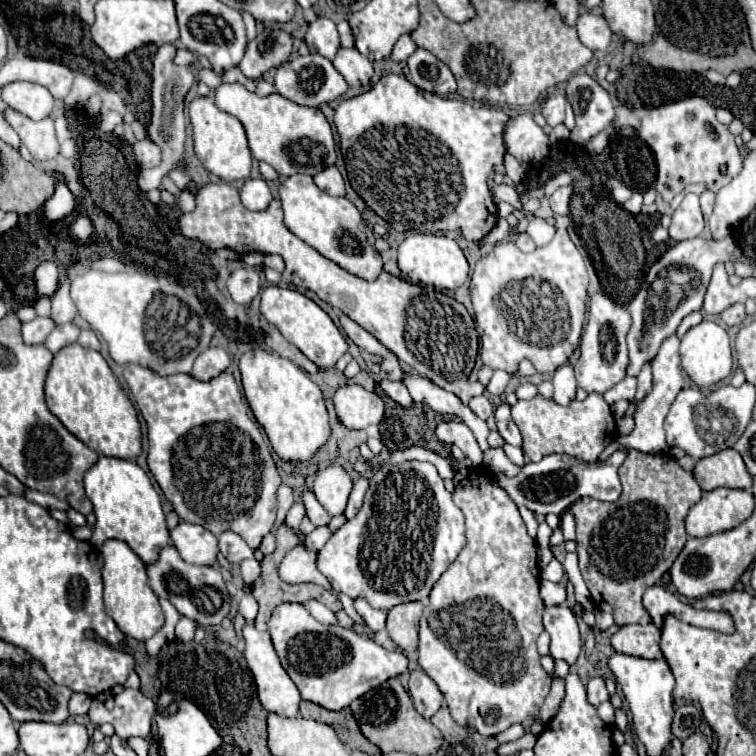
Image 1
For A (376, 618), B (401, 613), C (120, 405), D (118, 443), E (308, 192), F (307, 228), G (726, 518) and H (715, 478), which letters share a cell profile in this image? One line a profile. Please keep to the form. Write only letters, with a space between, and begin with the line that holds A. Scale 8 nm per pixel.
A
B
C D
E F
G
H

